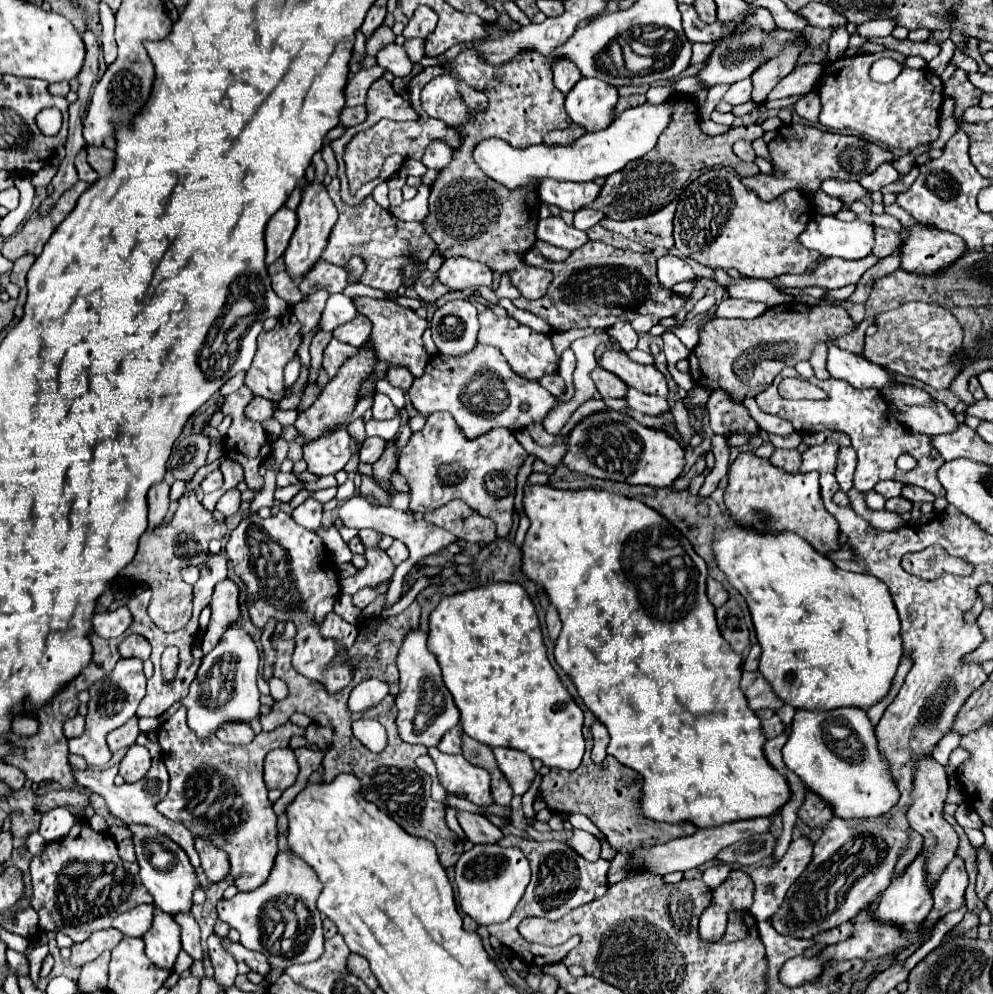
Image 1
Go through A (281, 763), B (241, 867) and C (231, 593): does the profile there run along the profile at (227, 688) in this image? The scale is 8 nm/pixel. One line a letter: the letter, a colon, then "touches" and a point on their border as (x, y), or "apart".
A: apart
B: touches (191, 728)
C: touches (219, 639)

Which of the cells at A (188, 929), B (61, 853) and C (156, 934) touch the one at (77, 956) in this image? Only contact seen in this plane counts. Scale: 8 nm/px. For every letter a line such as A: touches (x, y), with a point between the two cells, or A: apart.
A: apart
B: touches (91, 933)
C: apart

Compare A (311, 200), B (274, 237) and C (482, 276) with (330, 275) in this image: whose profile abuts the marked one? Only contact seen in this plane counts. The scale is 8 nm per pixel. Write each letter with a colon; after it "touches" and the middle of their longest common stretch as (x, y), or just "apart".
A: touches (309, 270)
B: apart
C: apart

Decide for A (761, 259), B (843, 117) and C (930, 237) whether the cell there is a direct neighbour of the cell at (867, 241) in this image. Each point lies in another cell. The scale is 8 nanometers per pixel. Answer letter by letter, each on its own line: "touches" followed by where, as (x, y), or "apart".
A: touches (801, 234)
B: apart
C: apart

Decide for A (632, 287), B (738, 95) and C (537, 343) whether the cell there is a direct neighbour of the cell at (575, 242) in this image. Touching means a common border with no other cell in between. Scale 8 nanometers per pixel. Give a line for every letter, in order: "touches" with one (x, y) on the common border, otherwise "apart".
A: touches (581, 246)
B: apart
C: apart

